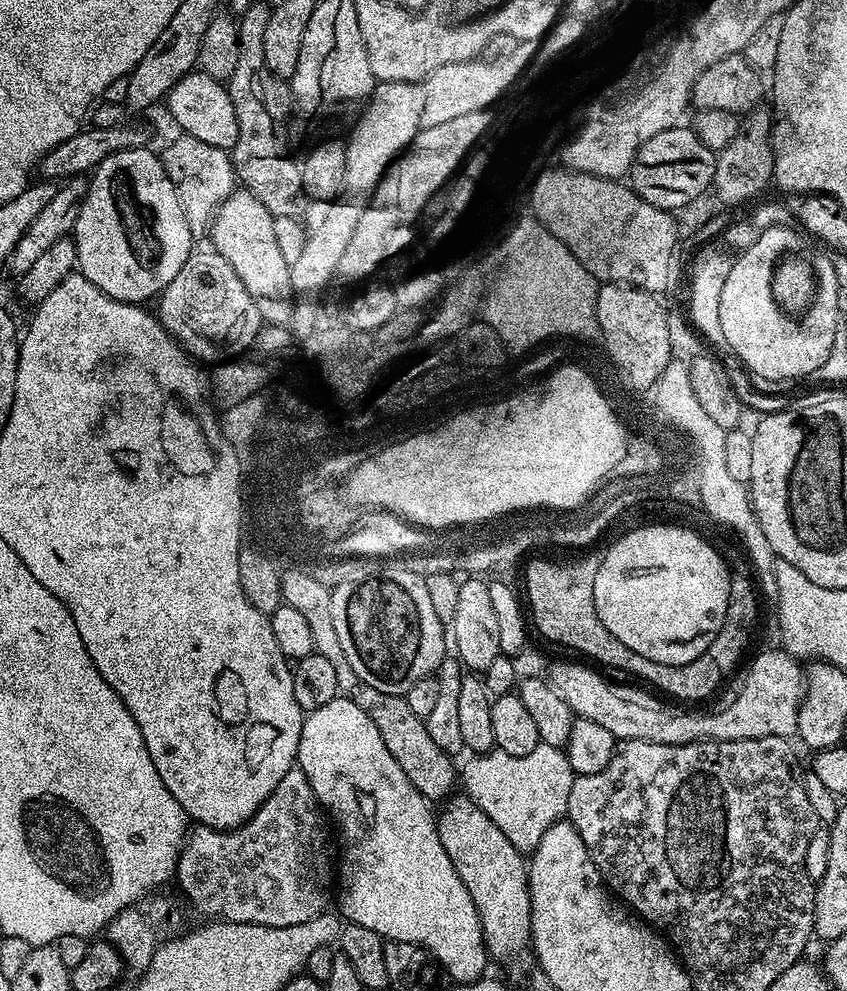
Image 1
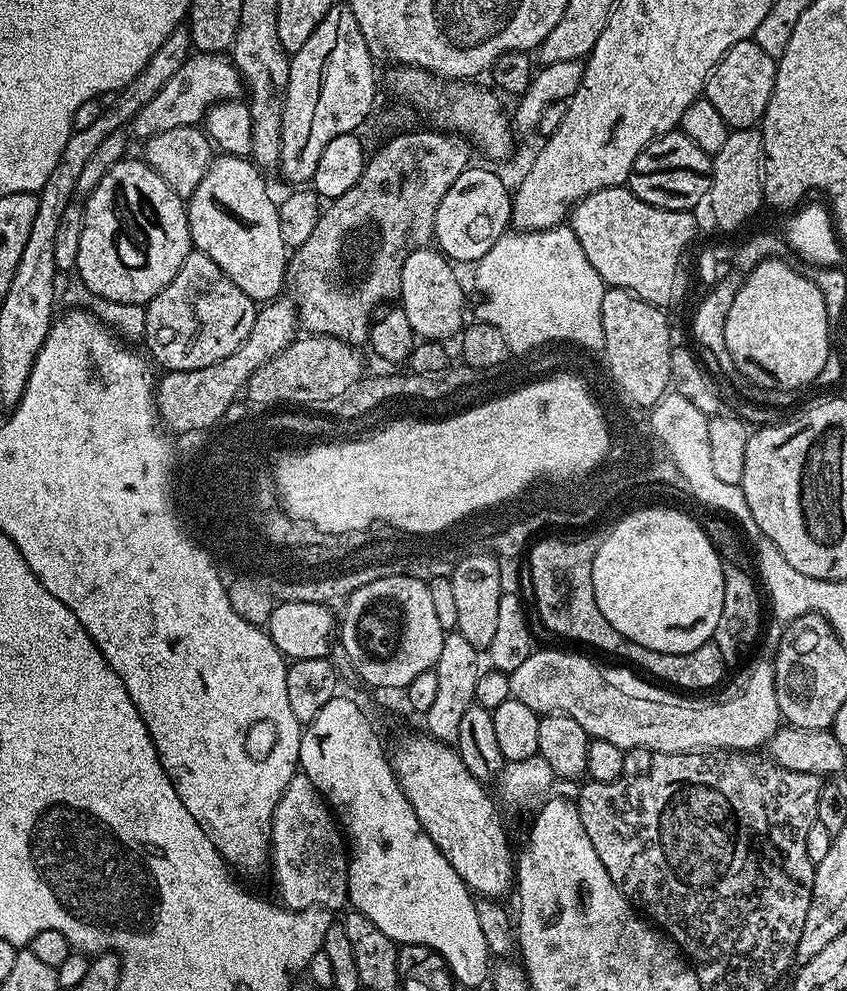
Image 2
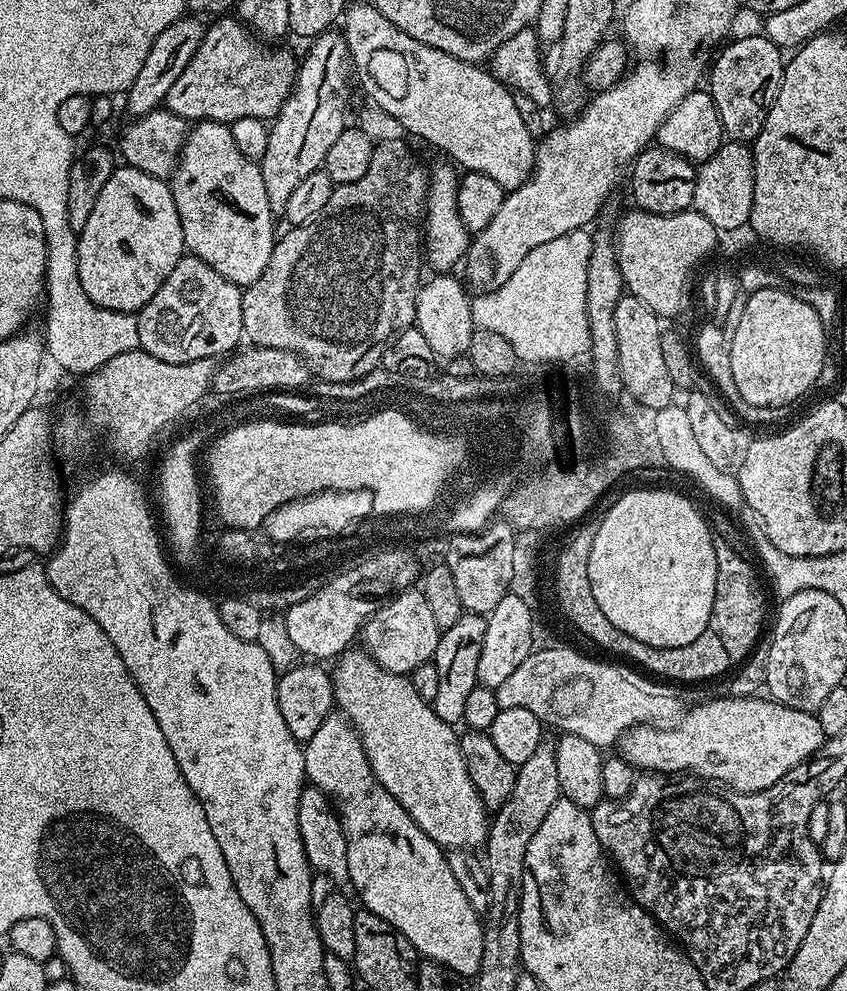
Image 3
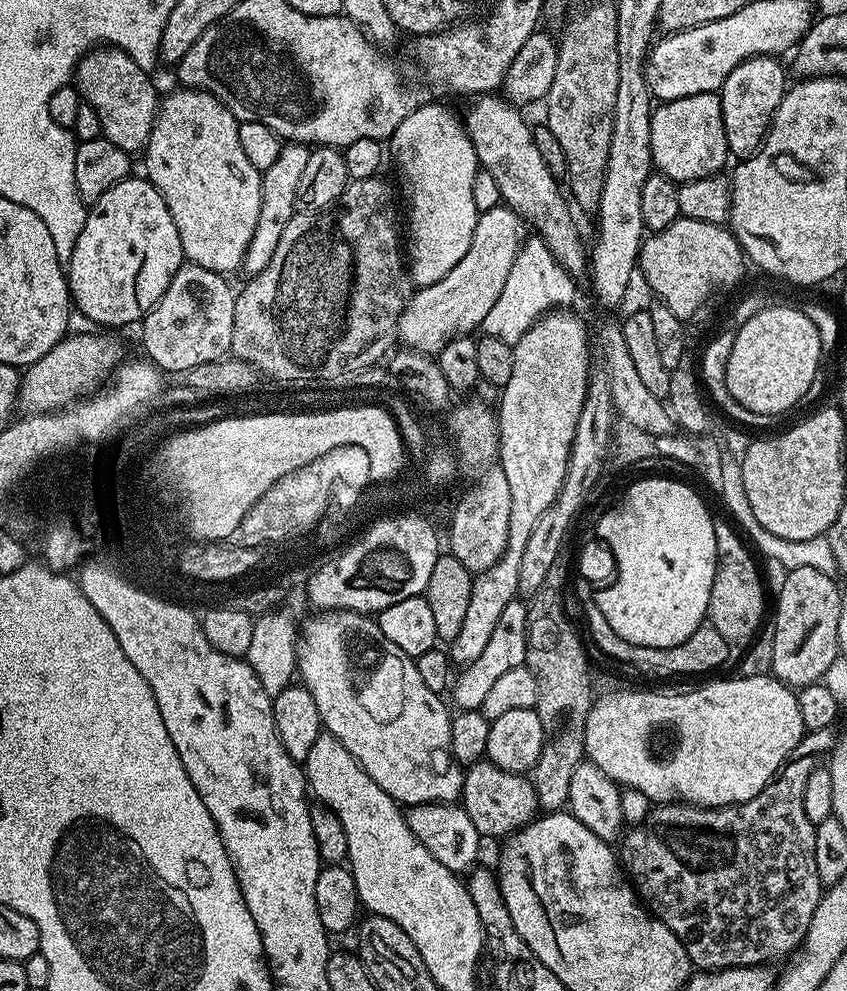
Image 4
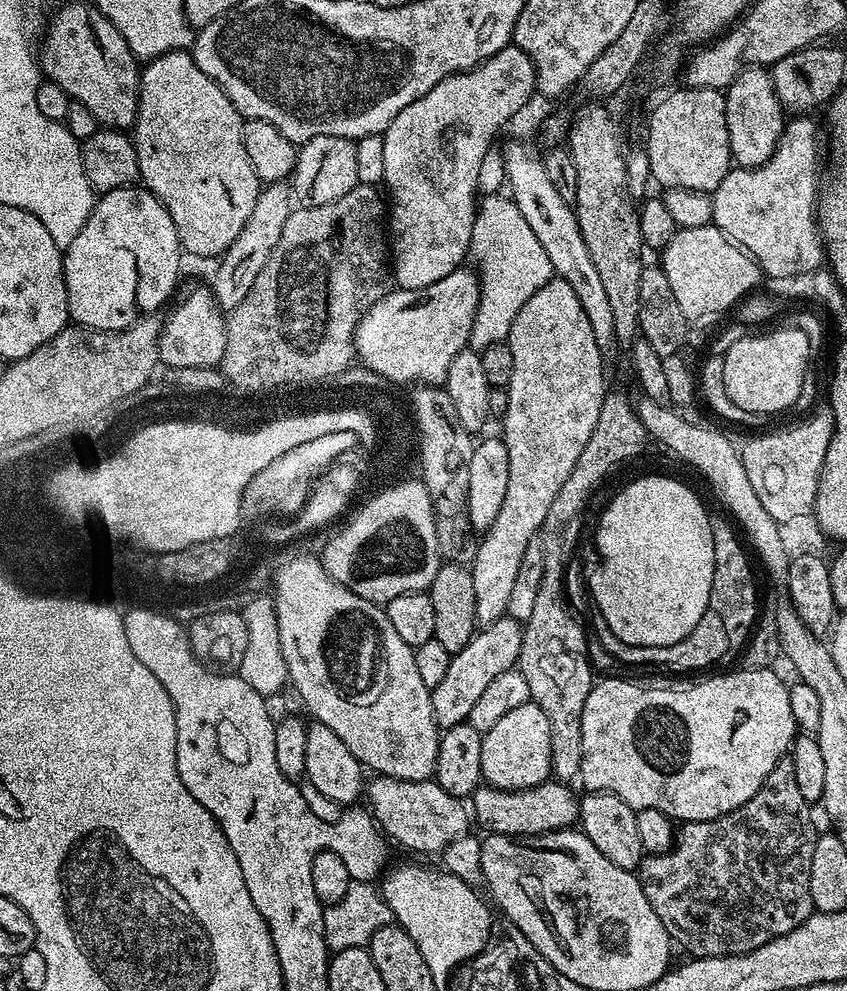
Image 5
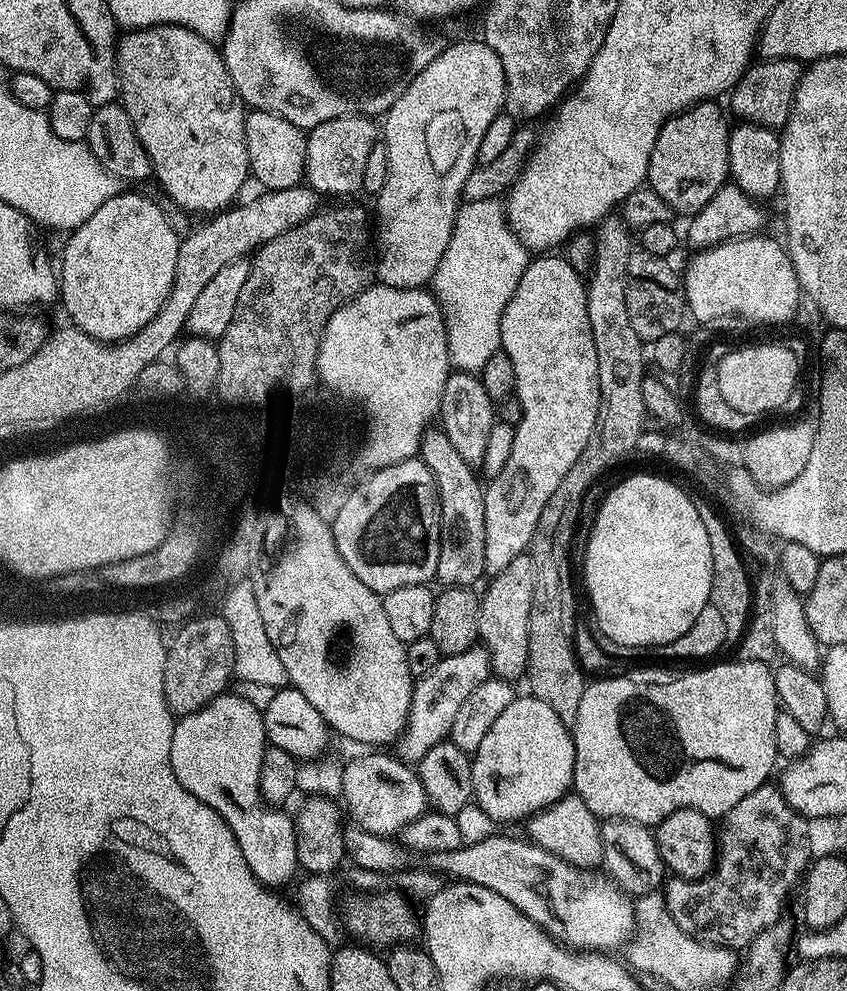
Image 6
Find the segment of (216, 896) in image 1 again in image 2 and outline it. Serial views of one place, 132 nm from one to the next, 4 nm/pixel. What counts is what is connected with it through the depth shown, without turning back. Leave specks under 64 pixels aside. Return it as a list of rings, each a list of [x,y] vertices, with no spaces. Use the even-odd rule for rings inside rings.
[[[297,774],[290,778],[272,819],[272,842],[270,845],[270,869],[272,880],[276,883],[276,892],[280,895],[279,903],[283,907],[301,912],[307,908],[337,910],[348,904],[348,858],[345,837],[334,819],[334,813],[328,807],[324,795],[310,782],[310,778]]]

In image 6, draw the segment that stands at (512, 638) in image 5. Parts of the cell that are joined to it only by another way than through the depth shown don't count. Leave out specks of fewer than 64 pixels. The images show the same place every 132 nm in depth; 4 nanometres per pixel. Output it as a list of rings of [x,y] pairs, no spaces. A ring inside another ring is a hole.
[[[483,646],[470,650],[462,650],[462,654],[441,656],[438,666],[430,670],[430,674],[419,677],[413,683],[410,698],[410,714],[404,727],[404,733],[394,745],[394,752],[405,762],[418,762],[434,746],[452,735],[454,718],[458,718],[458,710],[462,710],[462,702],[470,698],[470,693],[481,682],[490,679],[492,667],[488,652]]]

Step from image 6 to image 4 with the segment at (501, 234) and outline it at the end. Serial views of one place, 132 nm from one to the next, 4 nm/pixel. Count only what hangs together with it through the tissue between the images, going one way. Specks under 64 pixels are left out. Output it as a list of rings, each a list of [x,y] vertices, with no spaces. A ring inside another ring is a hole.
[[[539,238],[525,239],[520,247],[518,258],[514,258],[514,266],[510,266],[510,274],[506,278],[506,286],[502,286],[502,294],[498,294],[498,302],[494,302],[490,314],[486,314],[482,325],[483,335],[502,338],[502,342],[516,345],[534,326],[536,321],[546,312],[553,311],[557,306],[568,306],[576,296],[576,284],[572,273],[556,261]]]

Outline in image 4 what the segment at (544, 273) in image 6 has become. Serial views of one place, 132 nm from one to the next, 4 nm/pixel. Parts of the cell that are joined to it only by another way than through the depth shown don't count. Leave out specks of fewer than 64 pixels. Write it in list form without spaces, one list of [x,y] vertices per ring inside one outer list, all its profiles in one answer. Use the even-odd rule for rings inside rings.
[[[572,310],[544,313],[514,345],[514,371],[510,374],[510,382],[502,389],[498,405],[498,462],[502,470],[506,470],[510,485],[510,534],[502,558],[498,558],[490,570],[475,573],[470,590],[470,610],[466,610],[458,638],[450,641],[450,655],[456,666],[474,662],[474,658],[486,650],[486,642],[490,642],[490,634],[494,634],[502,610],[517,599],[520,592],[518,573],[522,571],[526,542],[538,518],[558,497],[566,478],[571,446],[586,402],[589,379],[594,372],[592,352],[588,349],[588,328],[568,311]]]

